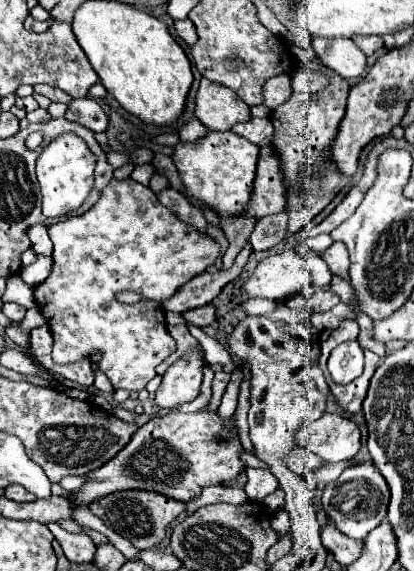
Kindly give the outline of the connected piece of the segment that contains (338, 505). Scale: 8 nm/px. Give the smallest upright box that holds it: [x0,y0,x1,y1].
[323,462,389,540]

